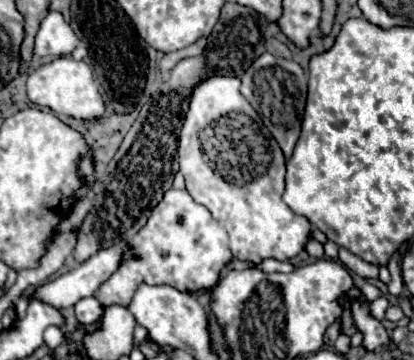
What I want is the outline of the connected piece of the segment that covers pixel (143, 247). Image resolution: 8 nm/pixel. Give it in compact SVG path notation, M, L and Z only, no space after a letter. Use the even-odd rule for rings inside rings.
M176 189L164 193L164 199L154 207L150 221L138 231L132 245L134 251L126 255L126 261L122 261L118 273L114 273L114 277L110 277L110 281L104 283L96 293L98 301L104 307L108 305L126 307L134 295L134 289L140 283L148 285L168 283L178 291L212 289L220 279L222 267L232 259L228 247L228 235L222 229L222 225L218 225L212 219L206 207L194 203L188 191L176 191ZM132 253L138 253L140 259L132 259Z

